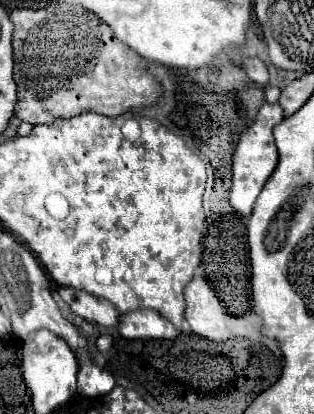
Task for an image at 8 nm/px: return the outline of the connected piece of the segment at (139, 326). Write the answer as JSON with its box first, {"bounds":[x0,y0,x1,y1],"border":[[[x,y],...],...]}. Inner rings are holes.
{"bounds":[118,310,180,340],"border":[[[146,310],[144,312],[130,312],[130,314],[122,314],[120,316],[120,324],[118,324],[118,332],[124,338],[152,338],[152,340],[168,340],[168,338],[176,338],[180,334],[178,328],[174,328],[174,324],[170,324],[170,320],[166,320],[160,312],[154,310]]]}

